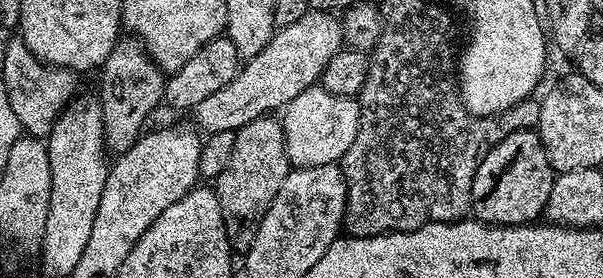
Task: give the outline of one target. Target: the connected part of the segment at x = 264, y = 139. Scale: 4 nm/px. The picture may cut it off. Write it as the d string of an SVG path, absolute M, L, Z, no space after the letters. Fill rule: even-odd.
M267 114L236 129L228 166L224 166L216 181L226 236L235 253L244 254L250 249L256 230L260 230L260 222L264 222L264 214L268 214L268 206L272 206L272 198L276 198L291 170L281 119Z

